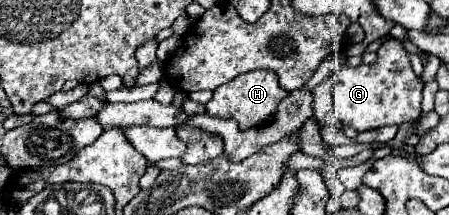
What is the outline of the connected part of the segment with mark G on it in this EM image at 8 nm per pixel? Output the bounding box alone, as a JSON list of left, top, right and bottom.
[332,40,422,132]

